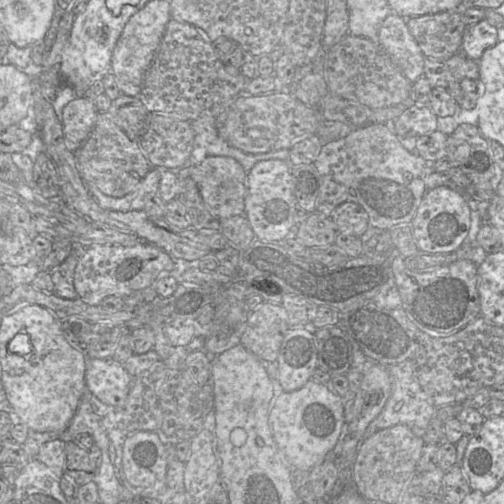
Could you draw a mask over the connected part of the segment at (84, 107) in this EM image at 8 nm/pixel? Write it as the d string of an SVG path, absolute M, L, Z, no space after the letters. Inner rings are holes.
M76 96L69 101L61 112L65 140L68 148L77 151L89 137L98 111L92 100Z

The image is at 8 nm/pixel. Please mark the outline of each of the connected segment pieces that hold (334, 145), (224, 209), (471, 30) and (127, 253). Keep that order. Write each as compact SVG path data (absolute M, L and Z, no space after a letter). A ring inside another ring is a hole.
M390 124L353 128L345 137L324 142L314 162L321 180L317 211L331 217L338 205L350 201L363 207L373 228L411 224L427 192L426 178L433 172L429 164L402 145Z
M209 156L193 167L192 179L197 183L200 194L210 211L223 220L235 215L244 215L247 173L243 166L232 157Z
M485 19L467 26L461 44L461 52L469 59L478 61L484 51L499 41L497 28Z
M139 241L132 246L92 244L86 247L74 271L74 287L78 297L90 305L101 305L109 296L129 296L149 287L176 267L173 257L161 248Z

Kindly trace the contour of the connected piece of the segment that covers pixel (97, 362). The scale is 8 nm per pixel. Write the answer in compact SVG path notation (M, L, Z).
M87 357L86 388L102 402L116 407L125 403L134 377L114 358Z

